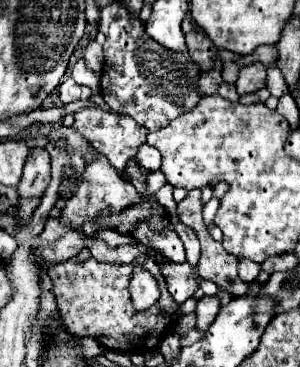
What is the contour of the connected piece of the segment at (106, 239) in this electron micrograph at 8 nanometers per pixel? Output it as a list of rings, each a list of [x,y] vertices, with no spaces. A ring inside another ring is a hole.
[[[104,229],[93,236],[94,241],[103,241],[110,248],[115,248],[122,244],[138,245],[136,240],[130,235],[122,235],[113,229]]]

